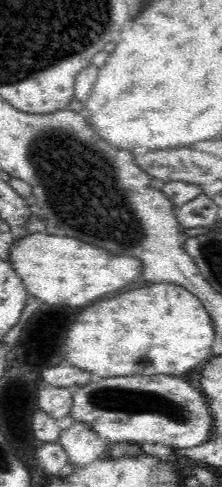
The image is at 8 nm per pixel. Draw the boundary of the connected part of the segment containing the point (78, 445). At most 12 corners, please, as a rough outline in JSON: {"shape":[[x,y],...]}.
{"shape":[[80,421],[58,443],[74,469],[100,460],[106,449]]}

